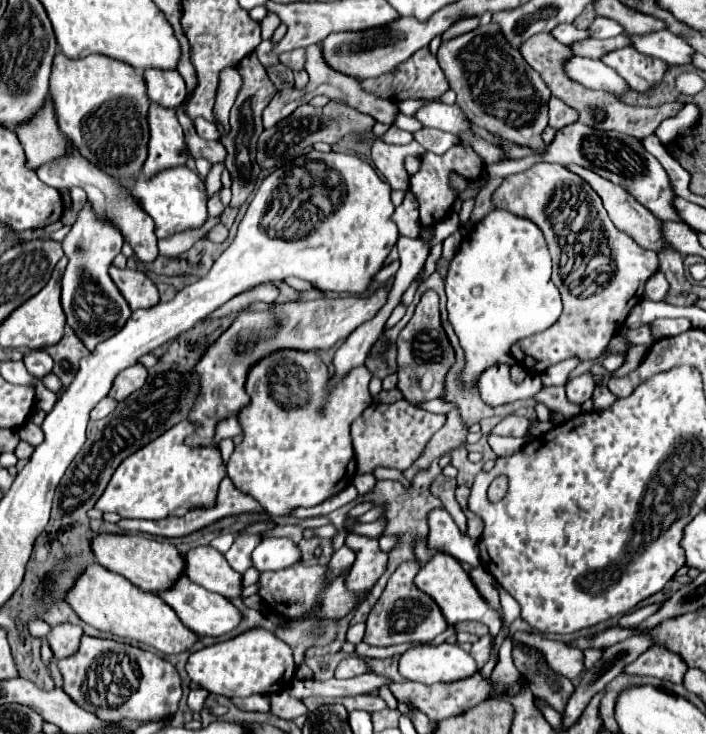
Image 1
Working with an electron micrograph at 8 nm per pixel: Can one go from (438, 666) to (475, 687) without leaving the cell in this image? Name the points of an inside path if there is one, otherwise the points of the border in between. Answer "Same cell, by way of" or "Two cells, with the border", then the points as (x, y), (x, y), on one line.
Two cells, with the border (406, 681), (420, 682), (421, 684), (426, 685), (438, 683), (451, 683), (473, 677), (476, 673), (478, 673)

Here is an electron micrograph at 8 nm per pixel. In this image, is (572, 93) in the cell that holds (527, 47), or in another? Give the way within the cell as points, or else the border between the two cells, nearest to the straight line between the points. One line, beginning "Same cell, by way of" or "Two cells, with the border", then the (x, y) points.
Same cell, by way of (551, 67)

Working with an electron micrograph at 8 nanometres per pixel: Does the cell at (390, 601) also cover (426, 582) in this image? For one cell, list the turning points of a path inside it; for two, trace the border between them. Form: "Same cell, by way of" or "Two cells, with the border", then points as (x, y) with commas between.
Two cells, with the border (420, 564), (419, 571), (414, 579), (414, 585), (437, 603), (438, 609), (441, 609), (448, 625)

